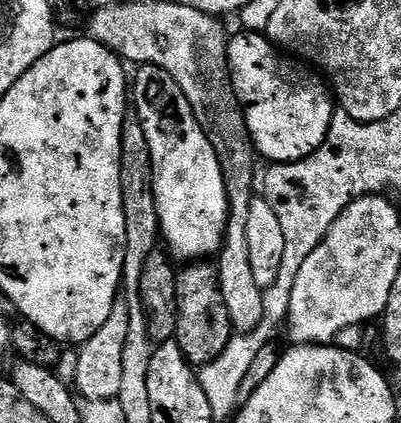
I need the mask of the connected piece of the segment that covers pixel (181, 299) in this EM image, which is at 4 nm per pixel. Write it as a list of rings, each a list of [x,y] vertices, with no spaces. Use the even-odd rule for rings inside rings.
[[[194,260],[177,271],[174,279],[174,308],[178,323],[173,341],[186,361],[195,368],[207,366],[224,352],[232,337],[228,308],[218,279],[218,267],[206,260]],[[210,265],[210,266],[209,266]]]

